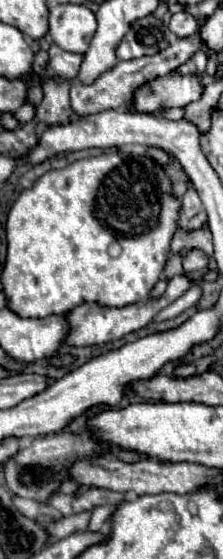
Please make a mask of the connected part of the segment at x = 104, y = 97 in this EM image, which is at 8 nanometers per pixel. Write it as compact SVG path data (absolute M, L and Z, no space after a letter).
M167 33L165 36L168 40L168 48L154 56L142 56L138 60L118 62L114 68L110 68L110 72L104 72L102 76L98 76L94 84L82 84L80 80L76 80L69 91L72 110L78 116L90 116L94 112L106 112L106 110L122 110L130 102L130 92L134 92L134 88L140 88L142 84L146 84L146 80L154 80L154 76L168 76L204 46L198 34L188 38L177 38L173 33Z

